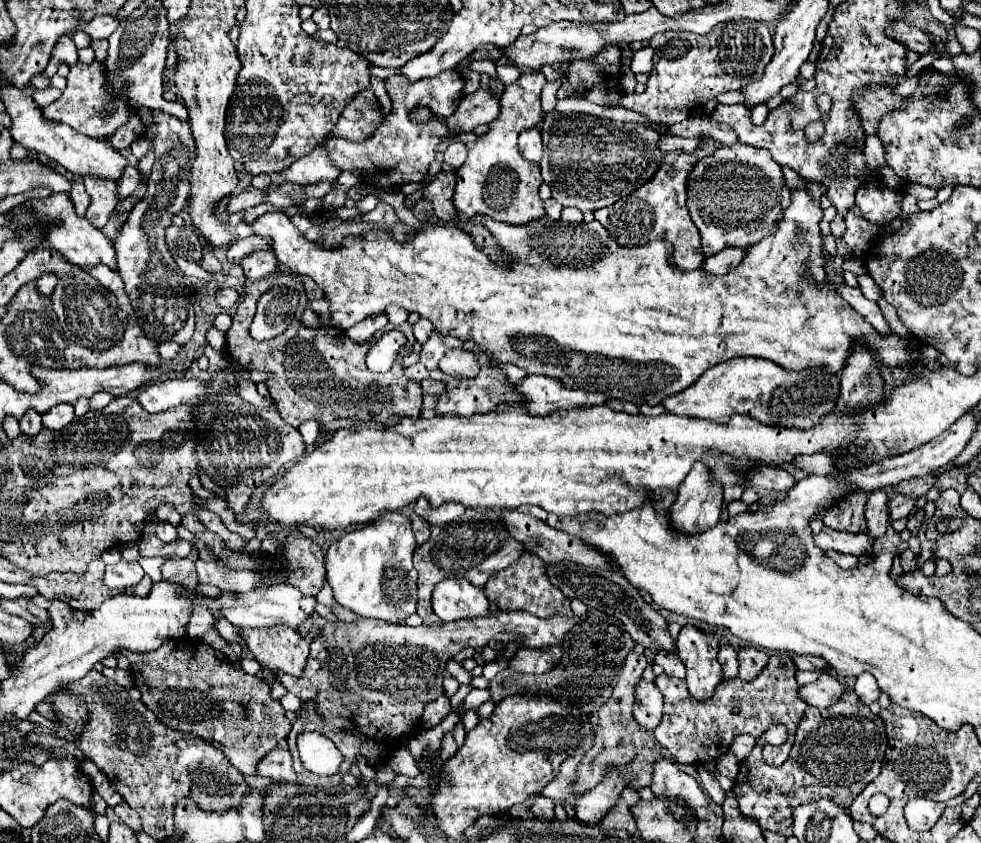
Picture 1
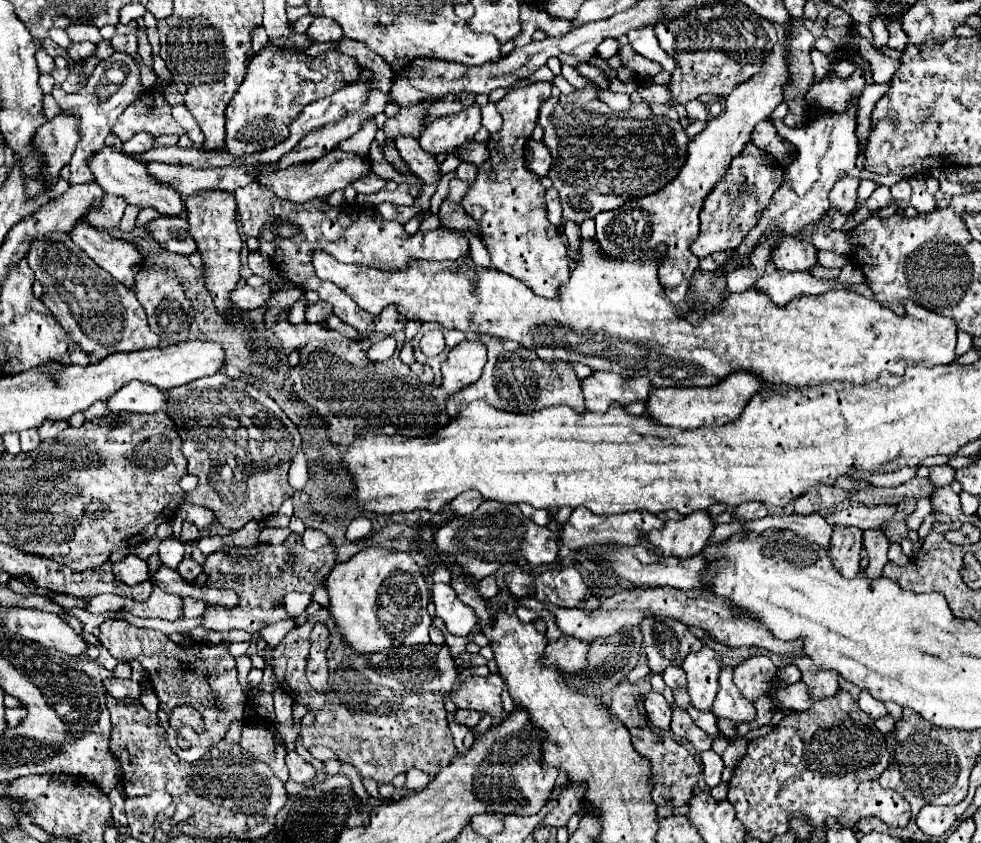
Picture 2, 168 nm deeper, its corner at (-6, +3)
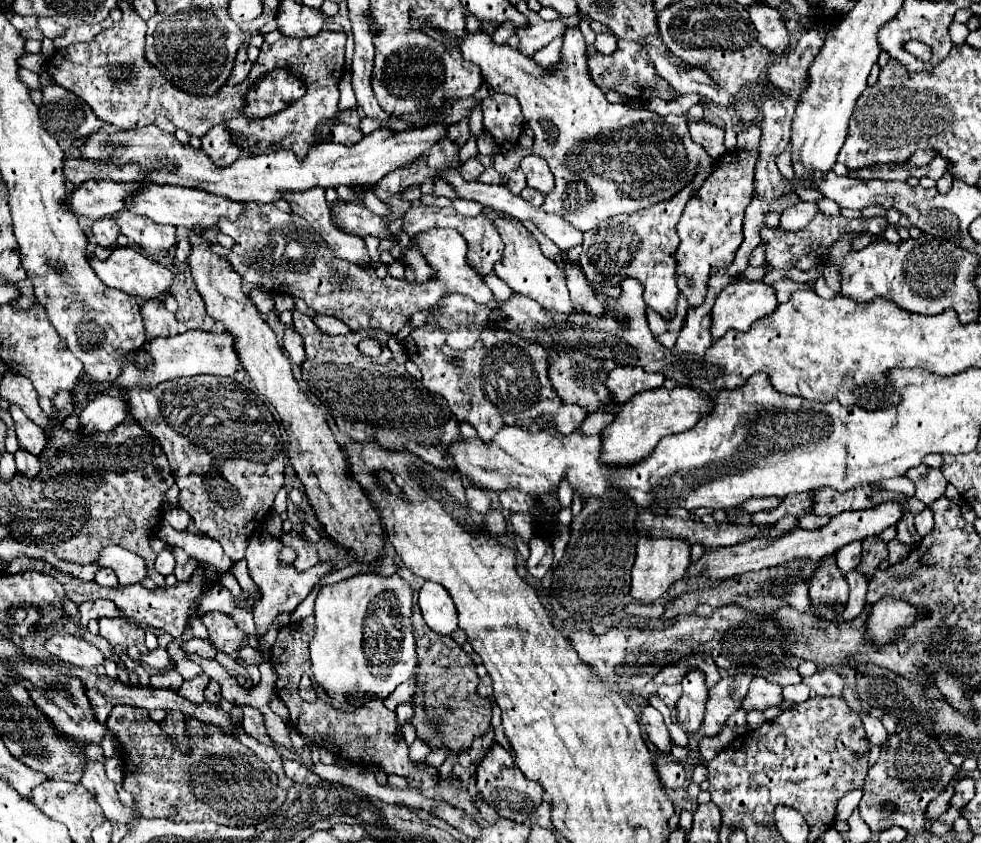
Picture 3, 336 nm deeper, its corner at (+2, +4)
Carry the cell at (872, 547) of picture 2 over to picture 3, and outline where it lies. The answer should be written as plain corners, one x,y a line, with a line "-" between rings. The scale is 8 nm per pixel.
849,571
847,575
847,583
849,583
849,601
847,601
847,609
843,613
843,619
855,619
863,607
865,607
865,593
867,593
867,575
857,571

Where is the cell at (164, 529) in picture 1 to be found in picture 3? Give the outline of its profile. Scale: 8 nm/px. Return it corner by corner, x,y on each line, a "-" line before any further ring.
163,549
161,553
157,553
157,561
155,561
155,569
161,573
161,575
169,575
173,573
175,569
175,559
173,559
173,553
169,549

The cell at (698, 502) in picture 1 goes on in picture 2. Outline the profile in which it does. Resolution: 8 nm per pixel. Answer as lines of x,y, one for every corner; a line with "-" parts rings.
693,512
683,520
669,520
663,530
651,530
647,534
649,550
687,560
705,548
713,528
713,518
707,512

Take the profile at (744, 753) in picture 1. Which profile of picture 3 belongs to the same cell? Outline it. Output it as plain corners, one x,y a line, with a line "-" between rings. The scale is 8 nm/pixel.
751,673
723,677
715,687
709,689
709,701
707,701
707,711
703,719
705,735
713,737
723,729
727,717
741,707
741,701
745,699
753,677
755,675

